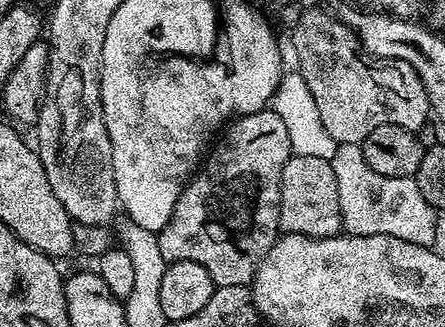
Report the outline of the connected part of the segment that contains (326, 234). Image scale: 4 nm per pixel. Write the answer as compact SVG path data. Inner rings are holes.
M293 154L287 164L283 164L279 200L279 224L284 233L302 234L308 238L330 238L342 233L339 187L335 184L335 168L332 161L319 160L319 156Z

